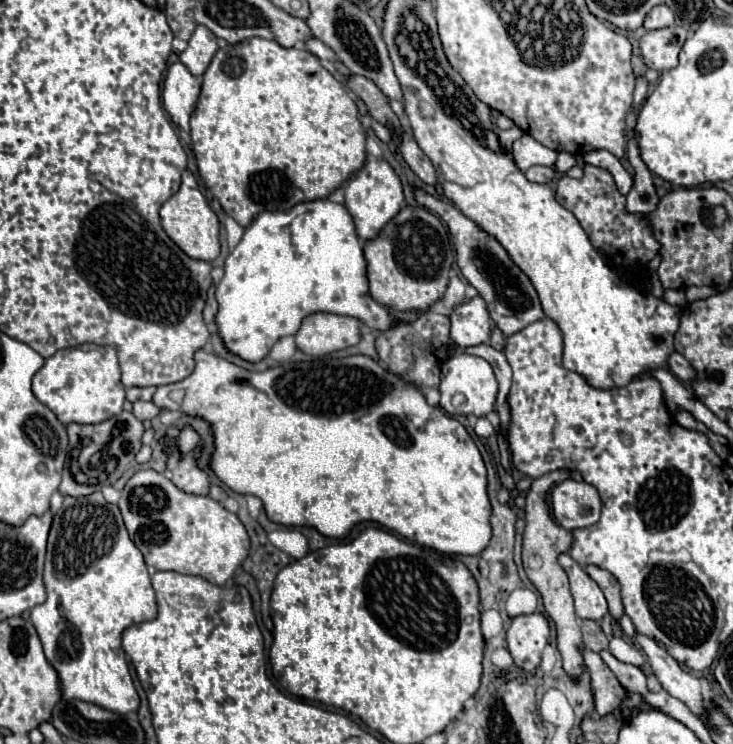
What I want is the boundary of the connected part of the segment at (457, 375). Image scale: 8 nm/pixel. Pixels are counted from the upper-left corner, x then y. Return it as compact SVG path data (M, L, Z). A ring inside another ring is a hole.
M466 352L456 354L452 358L448 358L442 364L442 374L440 374L440 406L448 412L448 414L476 414L476 416L486 416L488 412L492 412L494 402L496 402L496 392L498 392L498 382L494 378L492 366L478 356L470 356ZM454 394L464 394L466 402L462 406L452 406L452 396Z

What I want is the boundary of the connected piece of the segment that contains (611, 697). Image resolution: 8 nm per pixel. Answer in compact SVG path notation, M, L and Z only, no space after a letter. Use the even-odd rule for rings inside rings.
M588 648L584 652L584 662L592 676L592 692L594 692L594 706L600 716L608 716L612 710L618 708L620 700L624 698L624 688L618 682L618 678L610 672L610 668L602 662L602 658L596 652L590 652Z

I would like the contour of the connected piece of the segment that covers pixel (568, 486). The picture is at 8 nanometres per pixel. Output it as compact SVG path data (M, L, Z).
M568 478L552 486L550 498L554 520L566 530L592 526L600 518L602 502L598 490L588 482Z

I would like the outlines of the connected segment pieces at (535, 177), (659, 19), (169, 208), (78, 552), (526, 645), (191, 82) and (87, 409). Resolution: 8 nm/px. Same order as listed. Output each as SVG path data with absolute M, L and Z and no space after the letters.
M532 166L530 170L526 170L526 178L528 178L530 182L548 184L548 182L554 180L554 176L556 176L556 172L554 172L554 168L550 168L550 166Z
M666 4L654 6L644 18L646 30L658 30L658 28L666 28L666 26L672 26L672 24L674 24L674 12Z
M190 170L182 172L182 182L180 182L178 192L162 204L162 208L160 208L160 220L162 220L162 228L166 230L166 234L190 258L212 262L220 254L220 242L218 242L220 222L218 222L216 214L210 210L206 198L200 194L196 178L192 176Z
M102 492L78 498L64 496L62 508L54 514L48 536L44 584L48 598L32 608L30 618L42 640L48 662L60 674L64 698L94 702L96 706L106 706L106 710L118 710L120 714L136 712L140 698L132 684L126 654L122 650L122 630L136 622L154 618L156 600L144 556L130 540L118 506L108 504Z
M534 612L512 618L510 628L506 632L506 640L514 664L528 672L538 668L548 638L550 638L550 626L542 614Z
M182 62L170 64L164 78L162 104L170 114L172 122L176 122L182 130L190 130L188 120L194 110L194 102L198 100L198 94L200 94L200 78L192 76Z
M80 344L80 346L74 346L74 348L58 350L34 374L34 378L32 378L32 392L42 404L46 404L56 414L56 418L64 426L70 424L70 422L76 422L76 424L98 424L98 422L104 422L104 420L112 418L114 414L120 414L122 412L122 404L126 400L124 398L124 386L120 382L120 366L118 366L116 350L112 346L98 346L98 344Z

